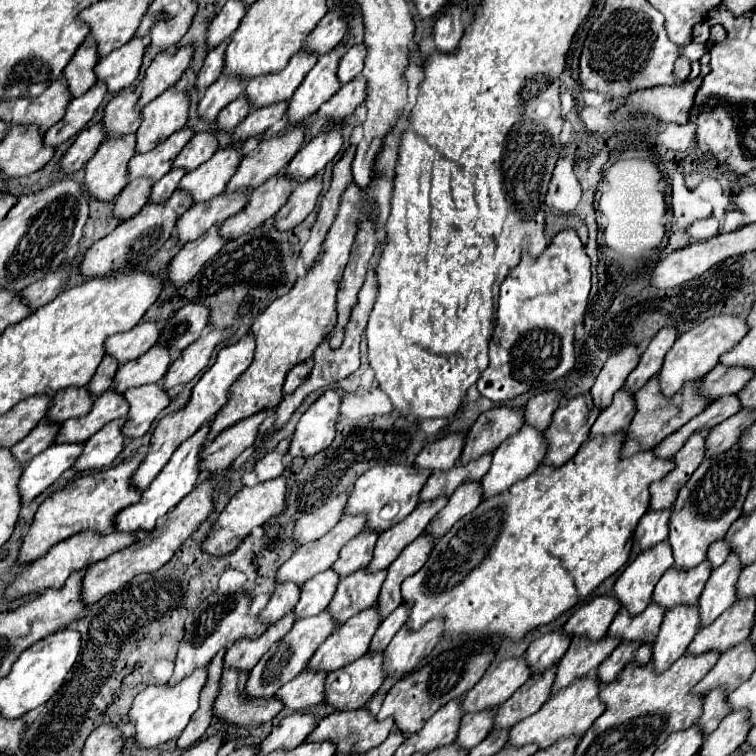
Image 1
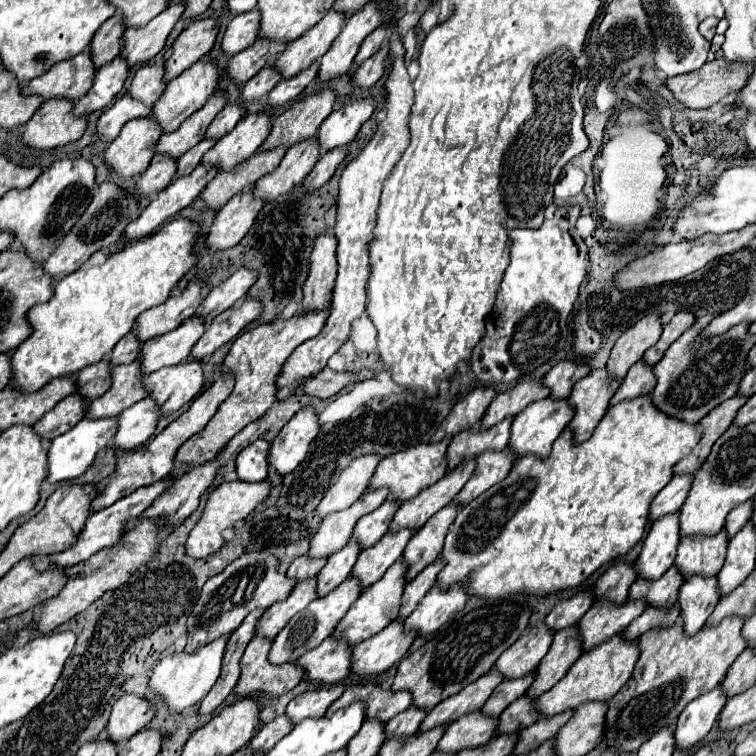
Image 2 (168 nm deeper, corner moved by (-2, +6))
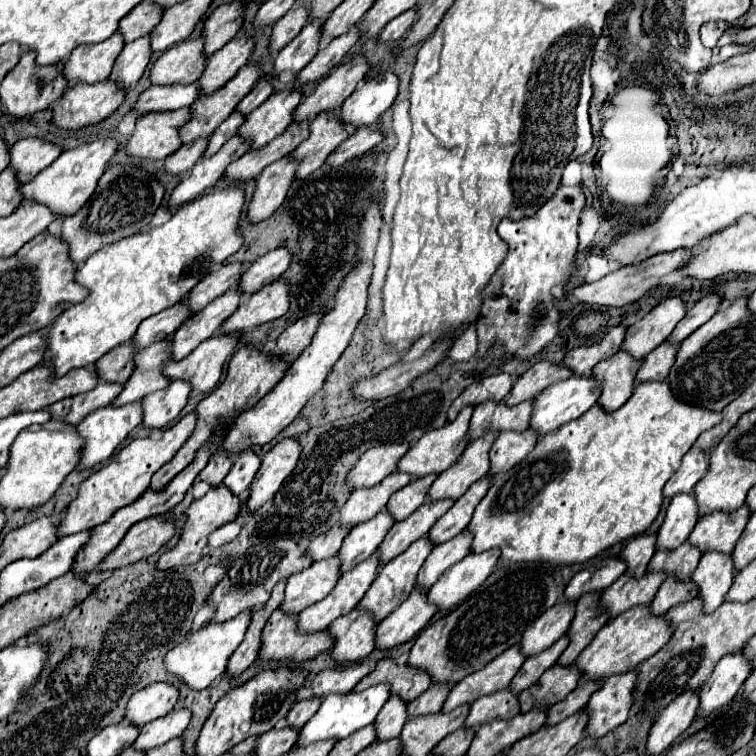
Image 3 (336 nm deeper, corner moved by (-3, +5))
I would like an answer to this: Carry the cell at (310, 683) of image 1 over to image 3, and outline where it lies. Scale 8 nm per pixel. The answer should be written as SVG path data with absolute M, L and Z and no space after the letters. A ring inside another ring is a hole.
M352 608L330 624L330 634L336 640L332 658L336 664L356 662L366 658L376 648L376 620L364 608Z

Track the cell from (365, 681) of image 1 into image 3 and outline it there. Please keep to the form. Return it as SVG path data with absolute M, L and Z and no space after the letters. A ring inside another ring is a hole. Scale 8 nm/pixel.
M414 588L410 598L406 598L392 614L388 614L388 618L378 624L376 646L394 648L402 642L408 642L430 622L434 614L436 608L428 602L426 594L420 594L420 590Z

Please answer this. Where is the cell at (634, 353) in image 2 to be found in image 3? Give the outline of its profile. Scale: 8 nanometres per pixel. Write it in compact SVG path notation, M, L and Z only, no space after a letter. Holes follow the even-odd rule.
M680 298L662 300L642 320L638 320L628 328L622 348L630 352L634 358L648 356L672 334L672 330L684 316L686 316L686 304Z

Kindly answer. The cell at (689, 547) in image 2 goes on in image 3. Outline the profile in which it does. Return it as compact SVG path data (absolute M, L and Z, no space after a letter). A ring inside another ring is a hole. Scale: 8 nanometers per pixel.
M742 504L738 510L732 510L732 512L716 510L714 514L706 514L698 520L688 542L698 546L704 552L710 552L710 550L732 552L748 518L750 518L748 504Z

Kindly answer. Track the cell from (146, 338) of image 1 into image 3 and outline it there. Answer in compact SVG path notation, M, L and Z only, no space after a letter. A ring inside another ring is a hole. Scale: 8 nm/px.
M232 262L232 264L224 264L220 270L210 272L204 280L200 280L194 290L184 298L184 302L200 312L208 302L212 302L214 298L222 296L226 290L234 288L238 284L242 276L242 264L240 262Z

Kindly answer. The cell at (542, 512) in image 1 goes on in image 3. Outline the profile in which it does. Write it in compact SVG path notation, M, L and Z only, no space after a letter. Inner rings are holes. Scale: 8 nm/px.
M640 382L632 394L632 398L618 410L614 410L612 414L608 414L600 404L594 404L582 418L572 420L564 426L560 426L560 430L546 434L538 440L536 448L522 460L518 462L512 470L498 474L488 490L488 494L480 500L480 504L474 510L472 522L468 524L468 530L474 534L474 542L472 542L472 552L484 552L490 548L500 548L502 556L500 556L500 564L504 562L550 562L552 566L562 566L562 564L582 564L590 558L594 558L596 554L600 554L602 550L618 544L620 540L638 536L642 532L646 532L646 528L652 524L652 520L658 516L660 506L662 506L662 488L664 484L670 480L670 476L678 470L682 456L692 448L692 444L696 442L696 438L706 432L708 428L716 426L722 420L720 412L714 410L704 410L704 408L696 408L696 406L688 406L680 400L674 398L672 388L668 386L668 382Z

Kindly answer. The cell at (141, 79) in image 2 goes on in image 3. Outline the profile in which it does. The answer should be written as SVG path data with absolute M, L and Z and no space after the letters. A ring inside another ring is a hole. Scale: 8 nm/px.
M190 38L184 40L170 50L166 50L152 66L150 80L152 84L190 84L200 78L204 66L208 64L208 56L204 54L204 40Z

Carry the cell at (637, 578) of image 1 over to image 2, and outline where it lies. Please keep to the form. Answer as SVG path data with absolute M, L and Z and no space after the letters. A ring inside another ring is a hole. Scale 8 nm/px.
M677 513L655 521L643 541L641 555L635 561L637 575L645 581L659 579L673 565L677 545L679 545Z

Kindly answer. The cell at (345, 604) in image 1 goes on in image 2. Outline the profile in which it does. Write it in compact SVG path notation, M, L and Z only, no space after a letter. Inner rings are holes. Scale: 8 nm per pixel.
M403 529L399 533L387 533L379 543L375 543L369 549L363 549L357 557L357 563L353 565L351 577L355 577L361 583L361 589L367 589L369 585L377 583L383 573L401 557L407 541L411 539L415 531Z

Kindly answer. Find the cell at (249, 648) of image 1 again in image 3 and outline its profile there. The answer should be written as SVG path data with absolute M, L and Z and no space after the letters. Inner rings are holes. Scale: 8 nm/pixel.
M332 556L320 562L314 562L310 568L304 568L300 574L292 574L286 586L286 598L282 602L288 614L300 614L310 604L322 600L330 594L340 578L340 558Z

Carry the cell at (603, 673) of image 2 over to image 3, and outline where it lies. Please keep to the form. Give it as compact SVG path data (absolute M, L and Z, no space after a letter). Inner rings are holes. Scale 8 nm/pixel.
M648 604L646 606L632 606L630 610L614 616L606 626L602 626L598 630L594 640L576 658L576 666L588 678L608 678L614 674L628 672L630 668L636 668L646 658L654 656L656 650L660 650L670 640L672 630L674 628L666 620L666 616L652 618L652 614L648 614Z

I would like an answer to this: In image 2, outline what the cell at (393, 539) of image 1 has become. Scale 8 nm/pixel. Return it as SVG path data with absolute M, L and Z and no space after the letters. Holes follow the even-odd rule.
M475 459L463 461L457 469L447 473L441 481L427 487L417 497L405 501L397 509L395 517L391 519L389 533L397 533L401 529L421 529L431 515L435 515L455 499L455 495L469 481L473 469L475 469Z

